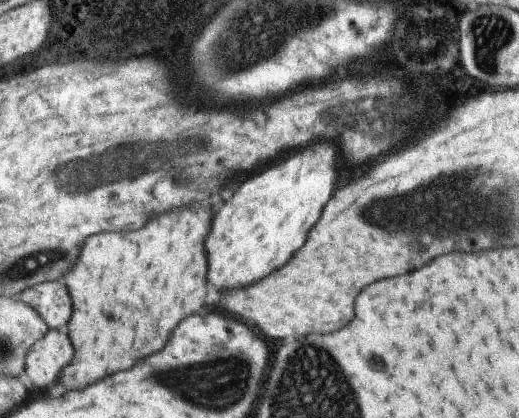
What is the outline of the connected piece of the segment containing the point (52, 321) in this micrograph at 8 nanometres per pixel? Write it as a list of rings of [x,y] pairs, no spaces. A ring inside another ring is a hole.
[[[43,282],[21,294],[23,304],[29,304],[41,318],[47,320],[51,330],[61,330],[69,324],[73,314],[73,304],[69,290],[65,294],[63,282]]]

